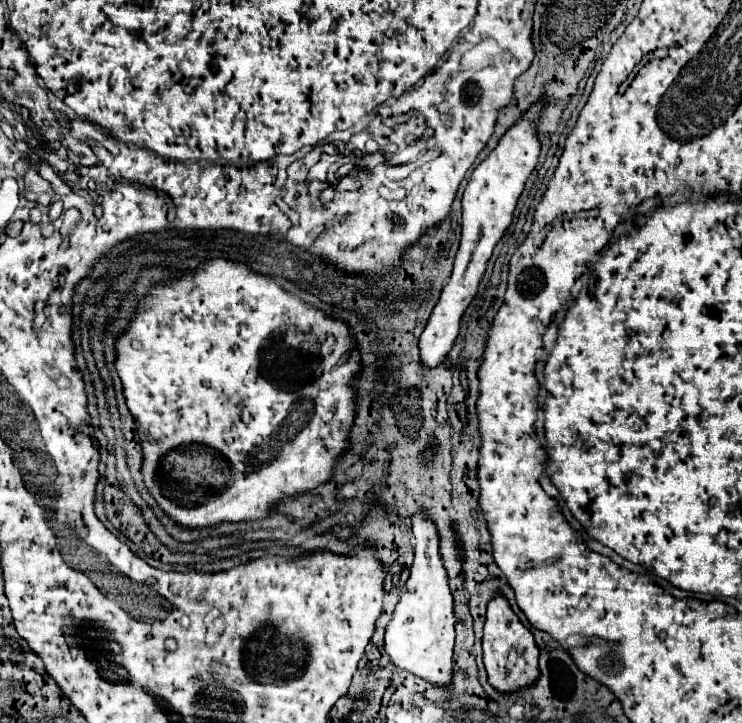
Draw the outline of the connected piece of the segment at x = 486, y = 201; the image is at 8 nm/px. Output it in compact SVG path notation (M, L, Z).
M534 103L522 115L520 123L510 127L506 131L506 135L500 139L498 147L472 171L472 177L470 177L464 197L462 197L462 215L464 215L462 239L460 239L460 249L456 253L454 271L452 271L448 285L444 285L440 301L434 307L432 317L420 337L420 357L422 357L422 365L426 369L432 369L432 367L440 365L442 361L446 361L446 357L454 345L454 339L460 331L460 319L476 295L478 283L486 271L486 263L492 255L492 249L498 243L498 239L504 235L506 227L510 225L512 213L514 213L516 201L524 189L524 183L538 163L540 143L536 139L534 129L536 129L536 119L538 119L540 111L542 111L542 103Z

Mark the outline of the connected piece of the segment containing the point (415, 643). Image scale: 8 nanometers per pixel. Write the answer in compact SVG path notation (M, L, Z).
M418 513L412 517L412 533L416 539L416 557L414 565L410 569L410 577L406 581L406 591L400 597L392 621L386 627L386 653L390 655L392 663L398 669L410 671L424 681L436 685L436 687L450 687L452 685L452 649L454 649L454 603L448 589L448 575L442 565L442 557L438 553L438 533L432 521L426 519L426 513Z

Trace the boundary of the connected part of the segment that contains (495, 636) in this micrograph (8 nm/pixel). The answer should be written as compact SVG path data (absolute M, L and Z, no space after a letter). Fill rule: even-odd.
M496 595L488 603L482 649L484 649L482 659L484 659L484 669L488 673L488 683L498 693L510 695L524 687L532 687L532 683L536 683L536 675L540 675L538 645L536 645L532 633L520 623L520 619L514 615L514 611L510 609L508 601L504 601L502 595Z

